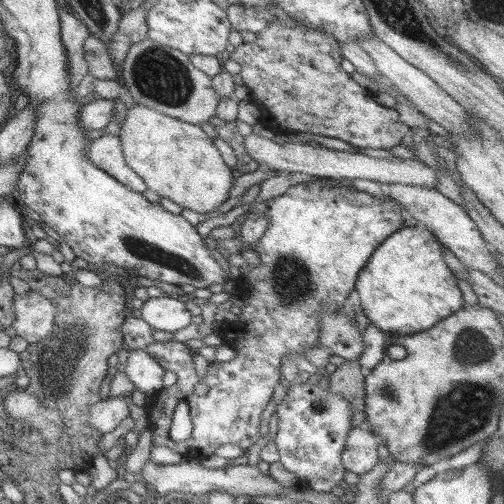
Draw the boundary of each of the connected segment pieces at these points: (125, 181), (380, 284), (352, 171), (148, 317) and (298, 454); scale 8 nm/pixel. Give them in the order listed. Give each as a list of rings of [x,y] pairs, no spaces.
[[[105,134],[90,140],[86,151],[87,159],[119,180],[126,188],[144,195],[146,184],[127,164],[120,148],[120,138]]]
[[[409,223],[398,232],[387,236],[374,249],[360,271],[355,290],[359,294],[361,311],[376,328],[385,332],[388,339],[395,335],[424,332],[465,306],[456,277],[442,257],[441,245],[429,230]]]
[[[253,133],[244,137],[243,140],[248,156],[253,158],[260,167],[266,169],[299,172],[322,179],[334,179],[336,182],[340,182],[343,178],[348,178],[351,182],[356,178],[364,178],[364,180],[374,180],[384,189],[389,184],[411,184],[435,188],[437,183],[436,171],[416,158],[378,159],[359,152],[338,151],[324,146],[314,148],[308,144],[294,142],[279,144],[273,139],[268,140],[268,138],[262,138],[262,136],[256,136]]]
[[[168,294],[152,297],[141,308],[142,320],[153,330],[162,330],[170,334],[186,328],[192,320],[191,312],[186,308],[185,298],[173,298]]]
[[[307,382],[302,384],[290,384],[284,399],[276,404],[276,416],[278,416],[278,433],[274,438],[279,452],[279,461],[288,472],[296,475],[301,485],[306,489],[312,489],[319,493],[329,493],[332,488],[339,486],[345,477],[347,470],[341,461],[341,454],[345,447],[345,440],[353,427],[351,423],[351,408],[348,401],[329,389],[322,389]]]

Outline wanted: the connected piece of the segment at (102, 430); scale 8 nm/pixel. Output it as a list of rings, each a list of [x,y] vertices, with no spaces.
[[[122,396],[101,399],[89,408],[89,423],[101,435],[112,432],[130,414],[127,400]]]

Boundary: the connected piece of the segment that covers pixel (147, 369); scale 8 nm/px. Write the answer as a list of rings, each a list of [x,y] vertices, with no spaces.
[[[146,350],[129,351],[125,373],[128,380],[134,384],[135,390],[140,390],[146,395],[157,394],[163,389],[164,372],[159,361]]]

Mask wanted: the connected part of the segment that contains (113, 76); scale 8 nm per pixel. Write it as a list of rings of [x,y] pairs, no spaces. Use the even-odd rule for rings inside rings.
[[[90,35],[84,41],[84,58],[88,62],[88,72],[90,75],[100,80],[119,81],[120,72],[106,50],[105,44]]]

